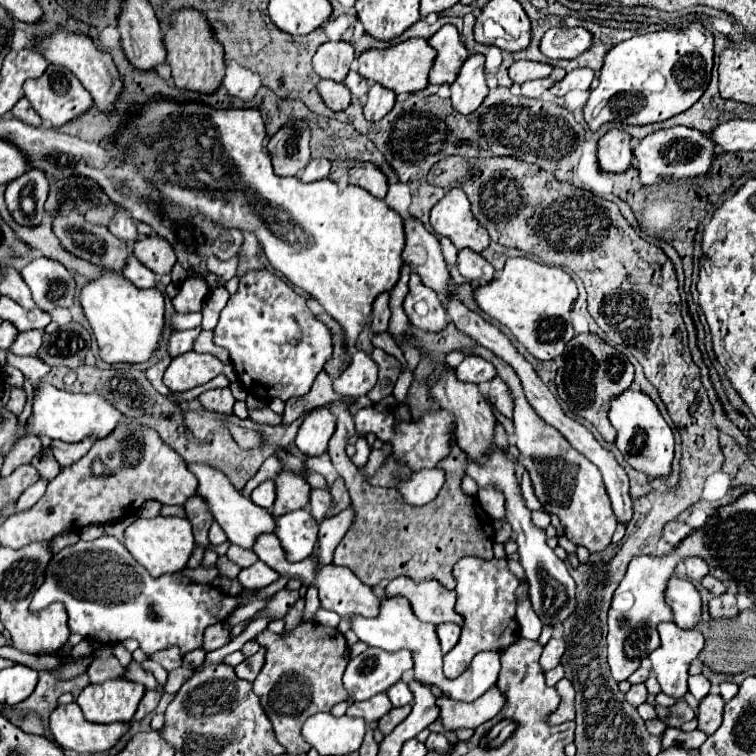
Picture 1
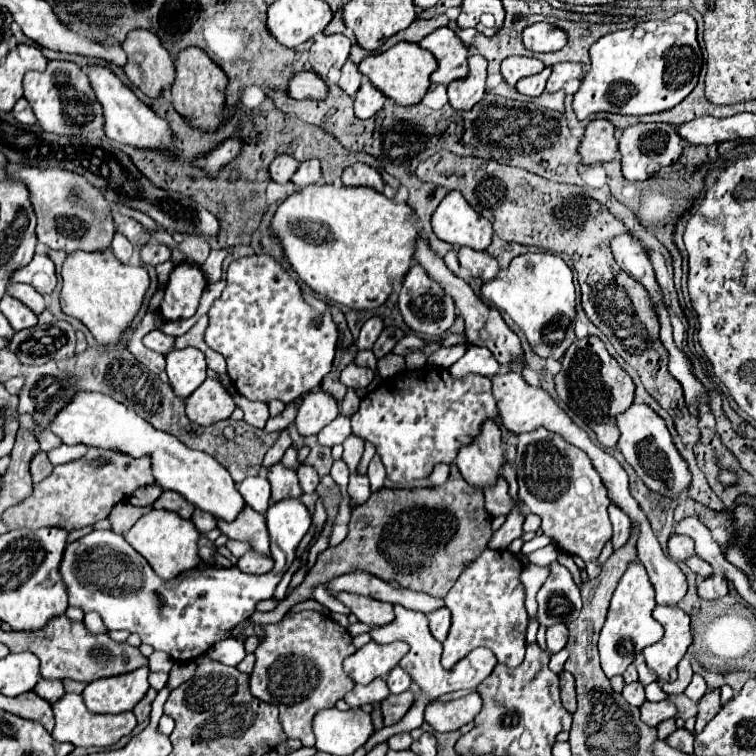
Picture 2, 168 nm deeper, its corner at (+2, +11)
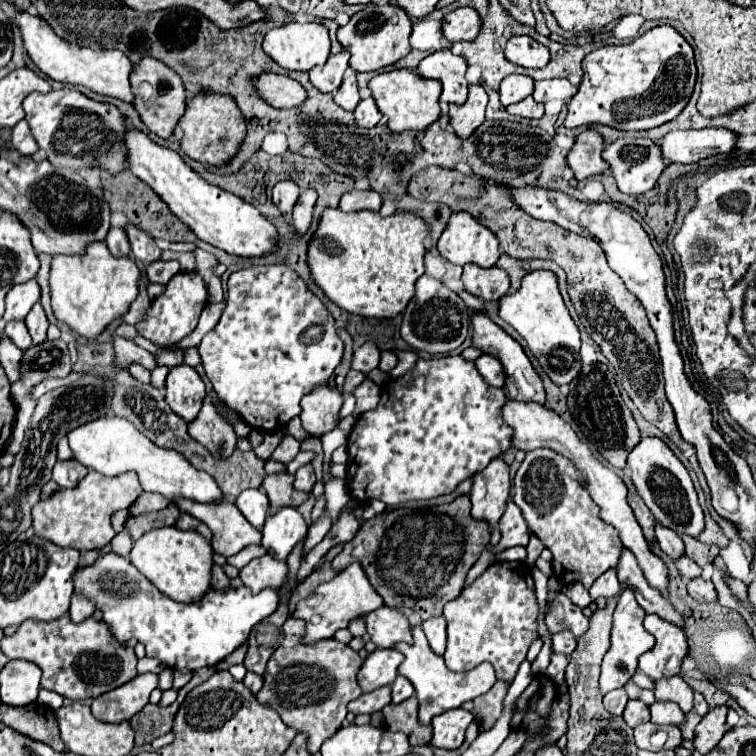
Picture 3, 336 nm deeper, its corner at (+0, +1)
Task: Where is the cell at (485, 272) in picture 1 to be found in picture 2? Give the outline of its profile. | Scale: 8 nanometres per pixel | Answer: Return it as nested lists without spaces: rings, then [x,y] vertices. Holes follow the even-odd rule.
[[[470,247],[458,249],[458,261],[472,273],[472,277],[482,279],[484,283],[492,281],[500,271],[500,265],[492,255],[488,255],[486,251],[474,251]]]

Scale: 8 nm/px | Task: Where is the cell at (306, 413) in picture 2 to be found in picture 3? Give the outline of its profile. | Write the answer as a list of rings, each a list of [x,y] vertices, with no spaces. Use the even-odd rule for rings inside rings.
[[[328,385],[316,387],[302,399],[302,427],[312,437],[322,437],[338,425],[342,409],[342,393],[330,389]]]

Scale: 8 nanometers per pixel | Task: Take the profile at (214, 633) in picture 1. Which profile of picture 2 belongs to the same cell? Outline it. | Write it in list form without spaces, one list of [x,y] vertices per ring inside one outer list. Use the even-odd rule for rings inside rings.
[[[300,611],[300,613],[286,613],[284,619],[276,625],[238,625],[234,633],[262,633],[260,647],[256,649],[256,667],[250,675],[250,691],[256,699],[272,703],[280,709],[280,723],[290,739],[300,739],[304,747],[314,747],[314,731],[312,731],[312,719],[318,711],[330,709],[336,705],[338,699],[342,699],[352,687],[354,681],[344,673],[342,661],[356,653],[356,647],[352,643],[350,633],[340,627],[336,621],[332,621],[328,615],[322,615],[318,611]]]

